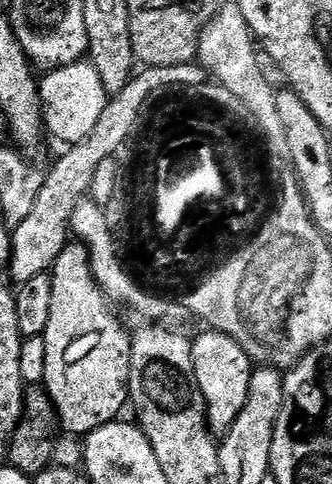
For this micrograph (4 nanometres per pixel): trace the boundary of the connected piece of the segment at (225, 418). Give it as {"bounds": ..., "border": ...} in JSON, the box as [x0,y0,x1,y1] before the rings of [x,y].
{"bounds":[192,328,254,436],"border":[[[211,328],[205,331],[205,334],[195,335],[192,343],[194,372],[198,376],[198,388],[202,388],[202,396],[206,400],[208,426],[213,435],[223,436],[228,433],[234,420],[238,420],[238,412],[246,408],[246,396],[250,392],[250,376],[254,363],[246,356],[238,340]]]}

